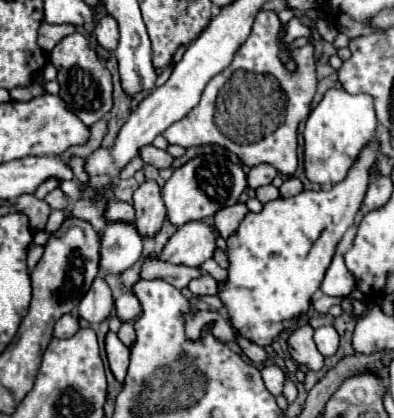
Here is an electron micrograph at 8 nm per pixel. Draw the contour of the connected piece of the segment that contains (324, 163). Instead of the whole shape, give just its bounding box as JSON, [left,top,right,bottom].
[303,89,377,185]

